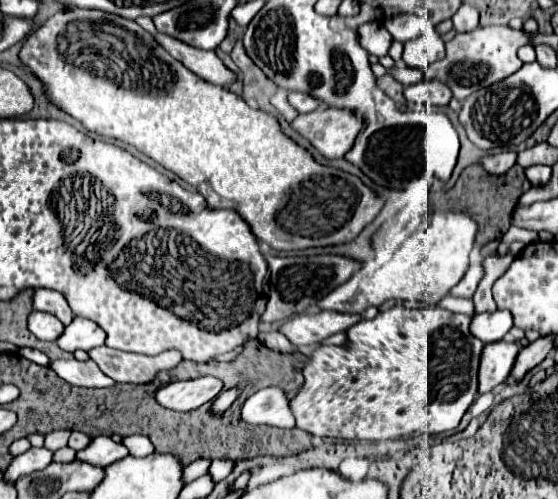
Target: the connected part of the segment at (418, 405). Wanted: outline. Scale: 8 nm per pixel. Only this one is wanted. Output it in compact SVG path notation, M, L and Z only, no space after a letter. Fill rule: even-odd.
M392 306L372 320L354 324L348 330L344 346L318 346L312 352L306 370L302 370L304 384L288 402L296 426L320 438L368 442L398 440L414 432L432 436L454 430L478 392L476 374L484 342L470 334L470 320L466 314L452 314L434 306L418 310Z

